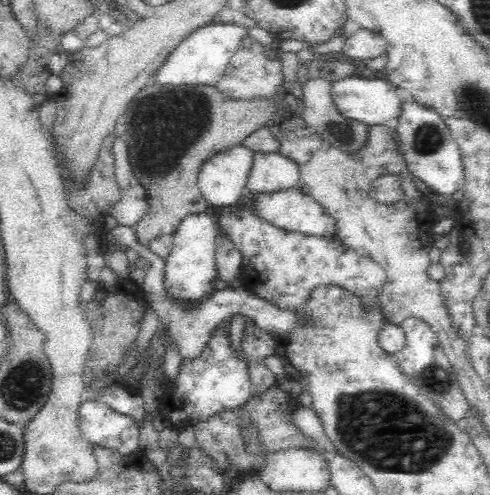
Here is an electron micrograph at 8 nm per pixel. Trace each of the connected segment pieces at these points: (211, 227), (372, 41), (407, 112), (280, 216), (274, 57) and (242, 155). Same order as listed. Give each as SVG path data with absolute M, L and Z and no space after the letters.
M206 213L197 215L188 215L178 225L173 233L173 245L164 259L162 268L162 285L166 299L174 303L174 307L182 307L183 312L198 312L197 308L208 300L218 289L214 288L214 281L219 279L219 270L217 270L215 239L218 232L218 223L212 221L212 218Z
M361 27L347 34L342 54L361 62L382 54L384 50L387 50L386 39L379 32Z
M417 100L402 102L393 123L394 132L401 141L402 155L407 170L418 177L428 189L440 196L452 195L465 184L465 167L449 126L435 108Z
M300 188L278 189L274 192L256 192L252 202L252 215L270 223L270 226L287 232L300 232L304 235L334 237L337 234L337 224L318 201L307 191Z
M248 33L244 34L238 50L232 55L230 64L216 87L226 96L234 97L266 96L267 93L274 92L274 88L278 88L279 81L283 78L278 53L276 43L262 44Z
M232 144L207 156L197 174L202 199L214 206L234 204L247 185L251 161L252 151L243 144Z

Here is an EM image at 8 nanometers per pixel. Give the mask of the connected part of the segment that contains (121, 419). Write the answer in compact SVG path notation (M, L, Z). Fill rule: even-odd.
M87 399L80 405L79 429L94 448L108 447L121 457L139 450L138 425L103 400Z

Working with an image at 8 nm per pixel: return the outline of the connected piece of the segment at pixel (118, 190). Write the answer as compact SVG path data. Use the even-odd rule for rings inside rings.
M112 132L101 144L94 172L90 176L90 184L82 189L82 192L72 192L68 196L67 204L80 217L102 222L122 197L124 190L116 181L115 158L112 151L115 140L116 135Z

